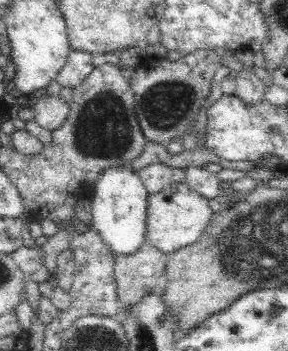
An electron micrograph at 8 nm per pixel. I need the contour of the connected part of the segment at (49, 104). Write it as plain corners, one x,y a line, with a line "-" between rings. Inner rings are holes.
46,93
37,99
33,105
34,119
49,131
55,131
65,121
70,112
70,102
59,95

